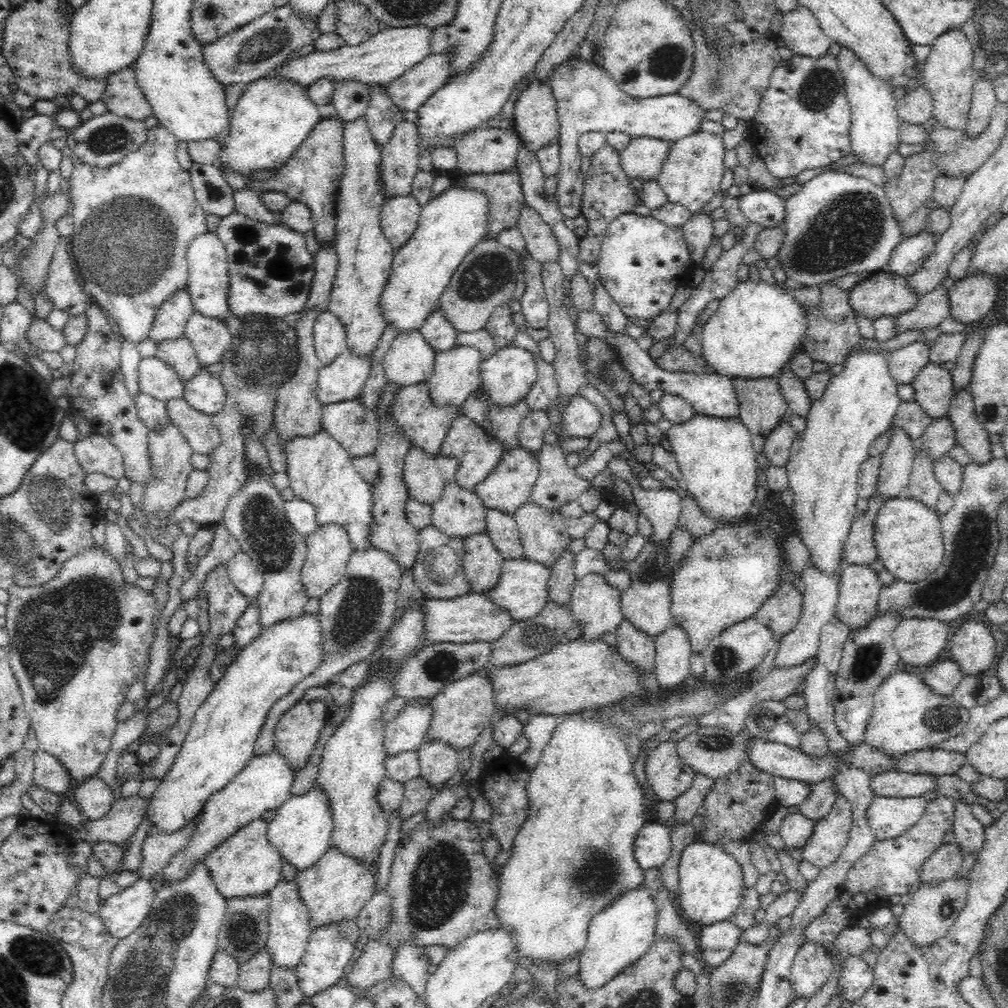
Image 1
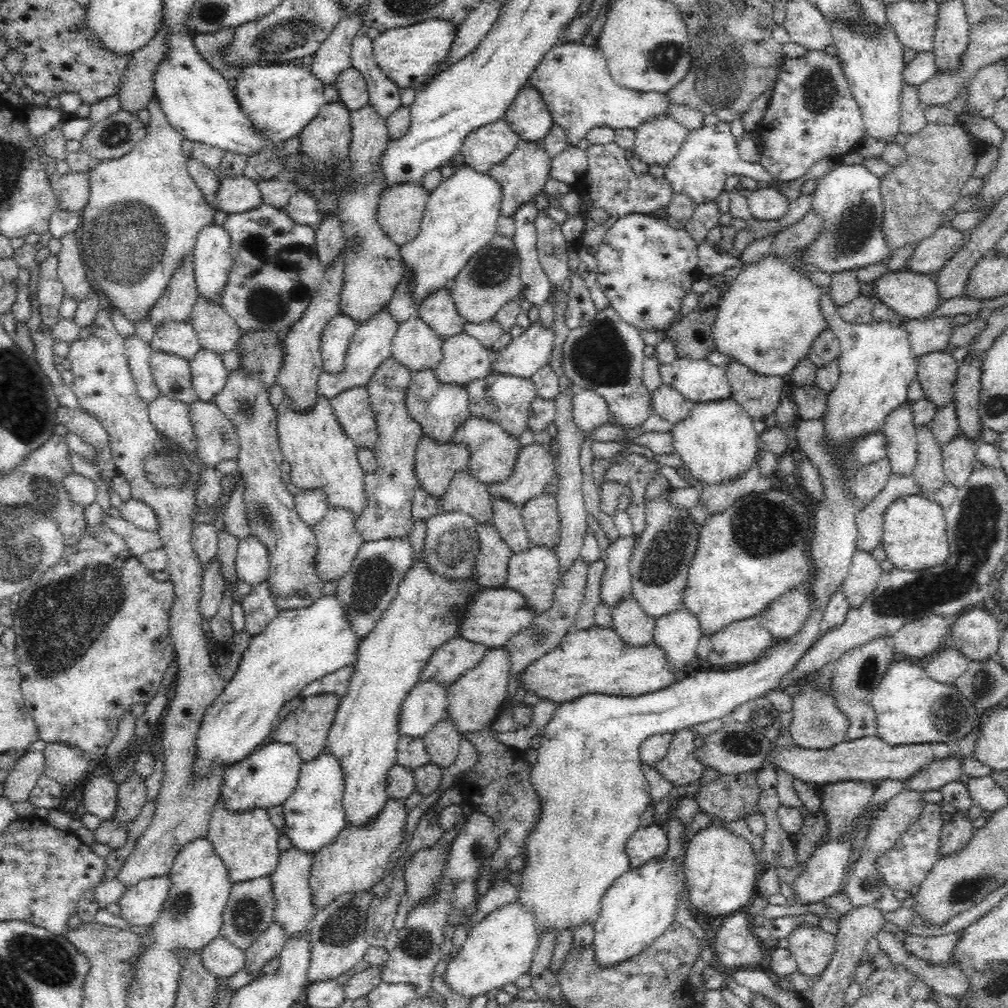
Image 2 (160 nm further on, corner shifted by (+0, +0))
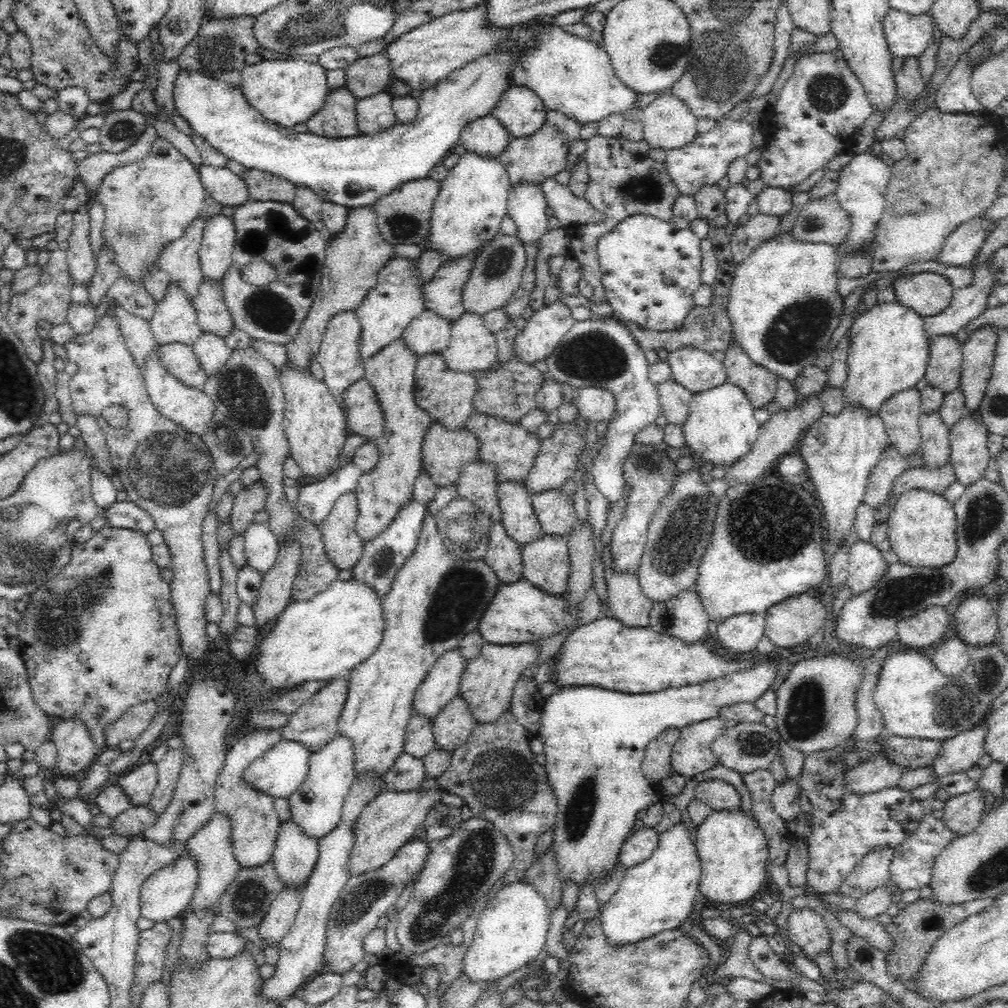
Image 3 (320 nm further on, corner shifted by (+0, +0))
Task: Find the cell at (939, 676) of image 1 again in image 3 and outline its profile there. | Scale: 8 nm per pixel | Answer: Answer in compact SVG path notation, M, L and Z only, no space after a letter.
M950 636L936 644L933 665L948 677L959 677L969 662L969 645L960 637Z

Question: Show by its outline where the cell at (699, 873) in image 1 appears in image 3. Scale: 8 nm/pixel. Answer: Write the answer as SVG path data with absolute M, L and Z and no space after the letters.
M741 808L738 810L714 810L698 826L695 835L695 845L701 860L701 877L699 880L699 892L704 894L709 905L740 904L750 900L766 880L766 870L770 868L769 846L764 831L760 828L754 816L749 816Z

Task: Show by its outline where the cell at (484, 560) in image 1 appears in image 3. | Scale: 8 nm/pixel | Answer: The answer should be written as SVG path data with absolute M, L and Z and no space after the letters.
M492 521L488 533L488 550L484 562L498 575L502 584L522 579L521 544L508 536L501 521Z

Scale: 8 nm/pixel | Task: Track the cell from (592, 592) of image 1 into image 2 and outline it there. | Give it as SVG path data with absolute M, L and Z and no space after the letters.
M638 534L618 536L600 554L600 558L605 564L605 570L599 584L600 598L608 606L614 606L620 598L626 598L626 594L631 594L632 579L629 564L637 542Z

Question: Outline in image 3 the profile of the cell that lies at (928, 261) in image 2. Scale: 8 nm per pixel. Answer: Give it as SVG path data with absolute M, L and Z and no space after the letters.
M982 216L964 222L948 234L944 248L937 254L938 262L955 267L969 266L982 250L988 234L992 234L998 224L1000 221L990 221Z

